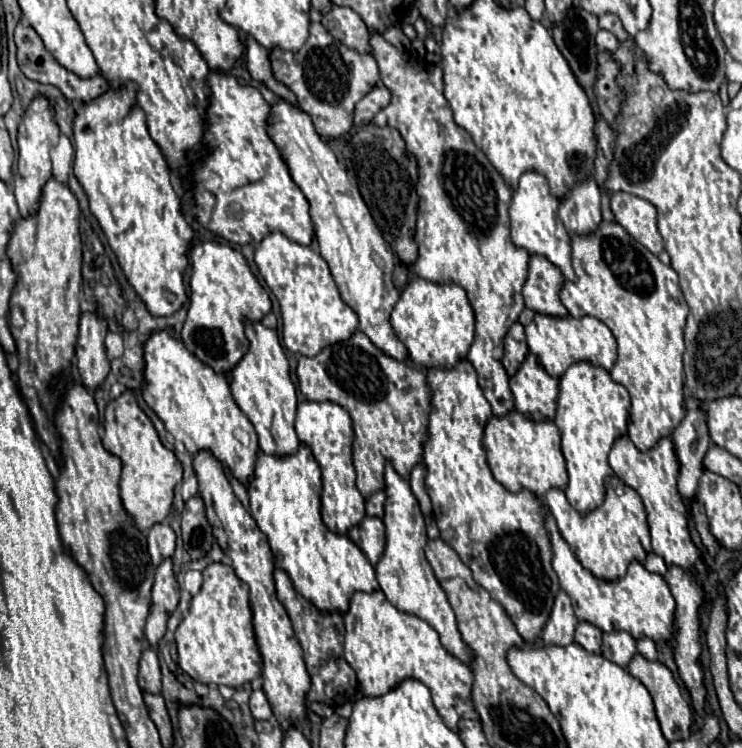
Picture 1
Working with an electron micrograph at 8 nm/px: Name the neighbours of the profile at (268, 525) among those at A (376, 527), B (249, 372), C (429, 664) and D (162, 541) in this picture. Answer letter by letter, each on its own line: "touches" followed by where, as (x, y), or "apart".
A: touches (360, 550)
B: touches (280, 457)
C: touches (354, 593)
D: apart

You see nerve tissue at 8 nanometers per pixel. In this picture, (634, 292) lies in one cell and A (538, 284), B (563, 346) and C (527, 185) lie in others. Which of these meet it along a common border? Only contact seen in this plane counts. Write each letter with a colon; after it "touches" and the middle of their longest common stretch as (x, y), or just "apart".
A: touches (560, 298)
B: touches (606, 326)
C: touches (571, 263)

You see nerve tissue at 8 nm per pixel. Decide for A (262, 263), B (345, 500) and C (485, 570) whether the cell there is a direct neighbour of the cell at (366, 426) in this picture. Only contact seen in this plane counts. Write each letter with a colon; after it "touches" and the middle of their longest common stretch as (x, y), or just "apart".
A: touches (327, 346)
B: touches (352, 441)
C: touches (428, 415)

